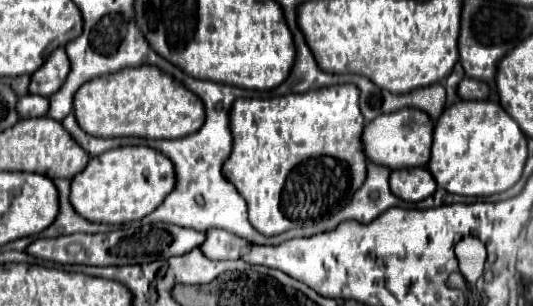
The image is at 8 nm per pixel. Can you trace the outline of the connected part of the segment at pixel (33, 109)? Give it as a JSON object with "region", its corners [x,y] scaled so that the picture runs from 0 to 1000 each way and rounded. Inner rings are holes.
{"region":[[[43,314],[32,333],[32,366],[39,366],[39,386],[66,386],[66,379],[81,379],[92,359],[92,327],[77,320],[77,314]]]}

